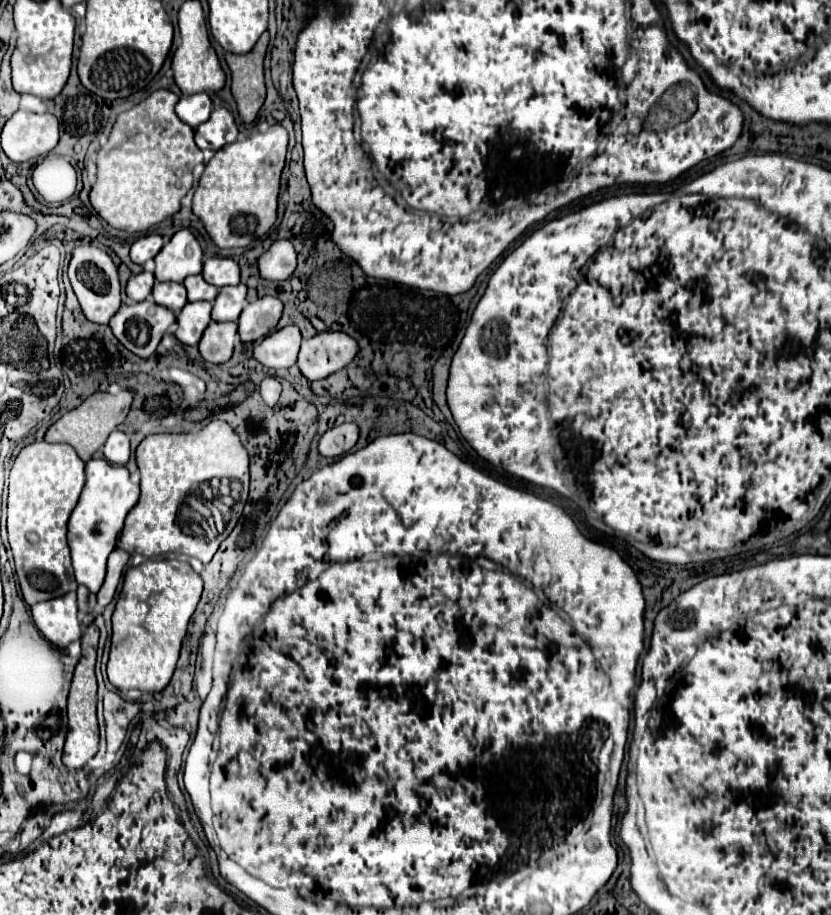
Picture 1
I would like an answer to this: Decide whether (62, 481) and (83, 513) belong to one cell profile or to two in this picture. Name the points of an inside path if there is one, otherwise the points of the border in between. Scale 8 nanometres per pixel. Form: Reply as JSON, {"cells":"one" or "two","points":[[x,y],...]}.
{"cells":"two","points":[[78,585],[74,576],[67,533],[71,513],[77,506],[81,491],[86,483],[86,462]]}

